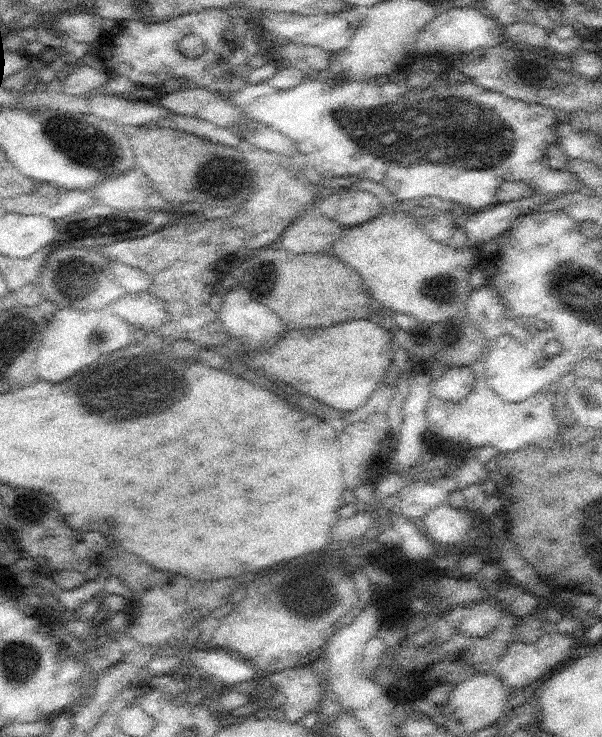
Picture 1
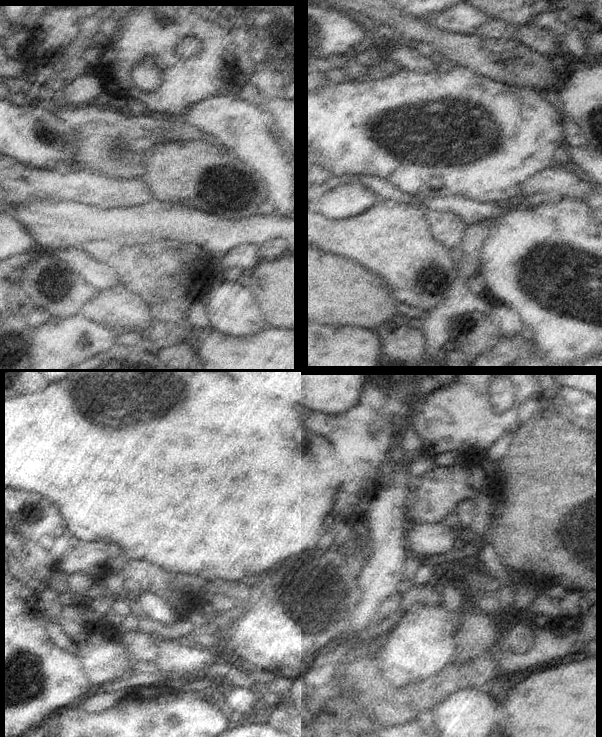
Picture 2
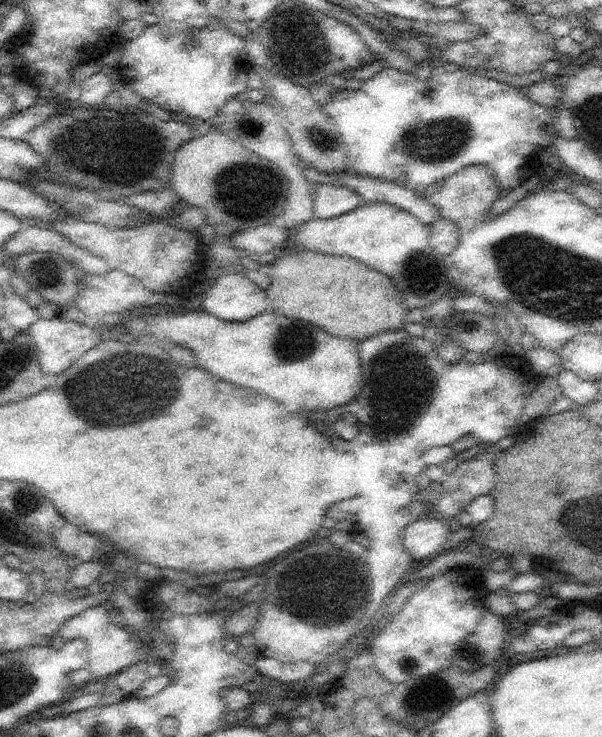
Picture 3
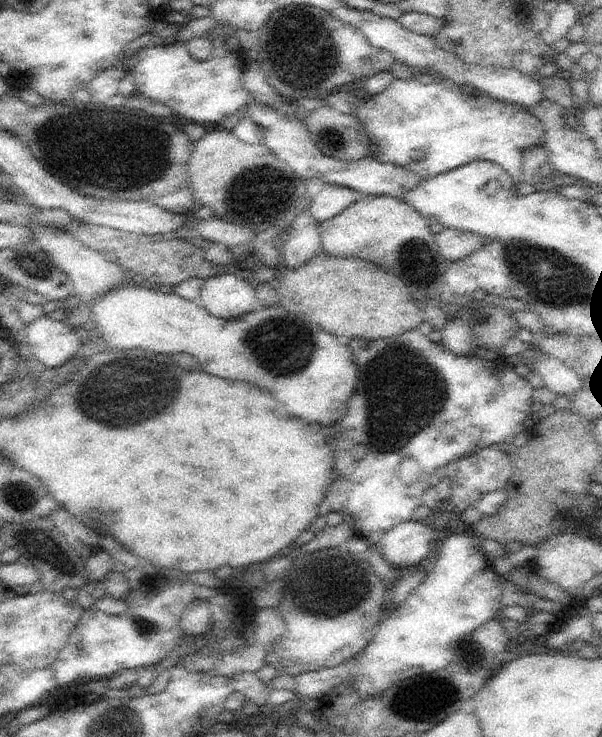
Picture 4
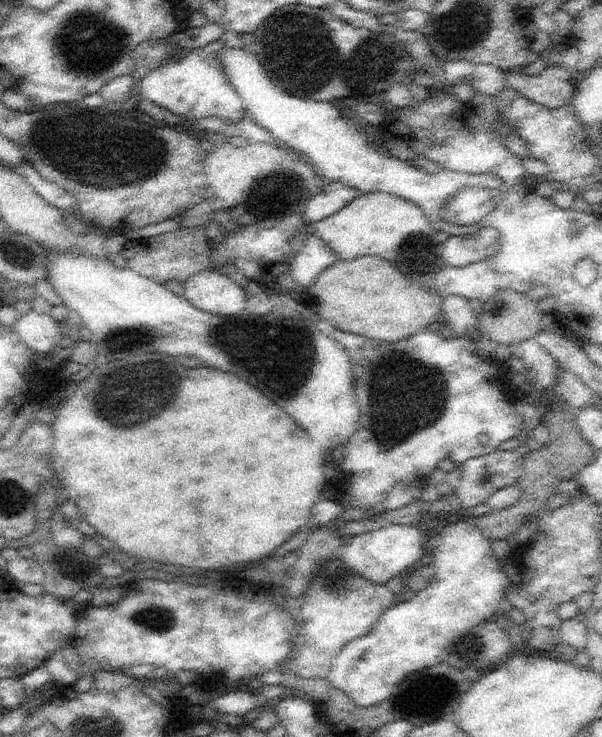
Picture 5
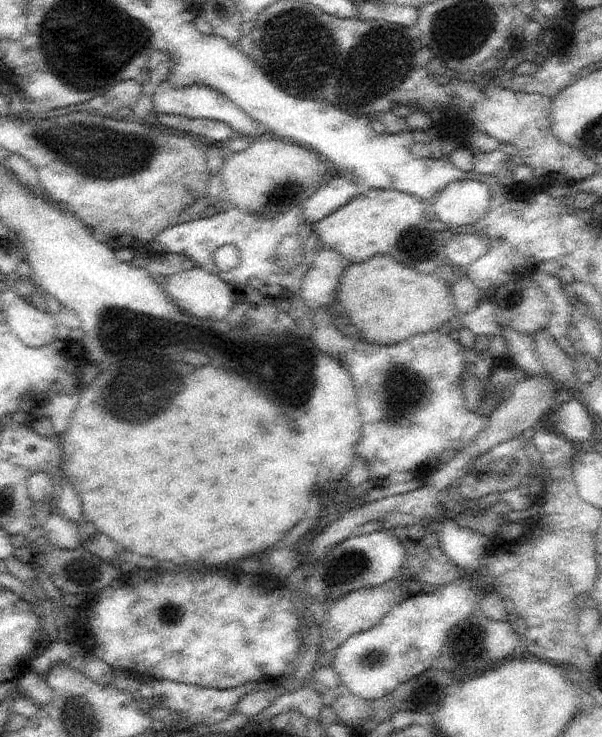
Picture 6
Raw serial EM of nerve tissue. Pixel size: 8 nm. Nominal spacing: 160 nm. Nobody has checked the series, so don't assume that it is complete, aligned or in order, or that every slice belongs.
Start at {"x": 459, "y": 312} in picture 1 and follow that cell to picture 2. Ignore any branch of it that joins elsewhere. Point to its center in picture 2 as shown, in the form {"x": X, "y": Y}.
{"x": 394, "y": 239}

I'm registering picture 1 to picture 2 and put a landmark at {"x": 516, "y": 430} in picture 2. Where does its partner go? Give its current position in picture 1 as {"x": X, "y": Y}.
{"x": 523, "y": 424}

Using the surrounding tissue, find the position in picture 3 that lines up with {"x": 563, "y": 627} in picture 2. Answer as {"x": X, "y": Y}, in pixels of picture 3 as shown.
{"x": 570, "y": 621}

